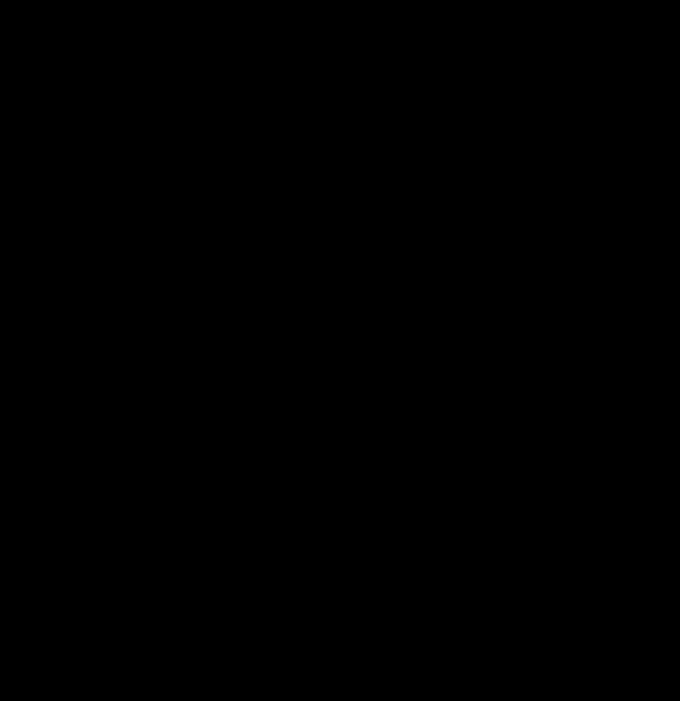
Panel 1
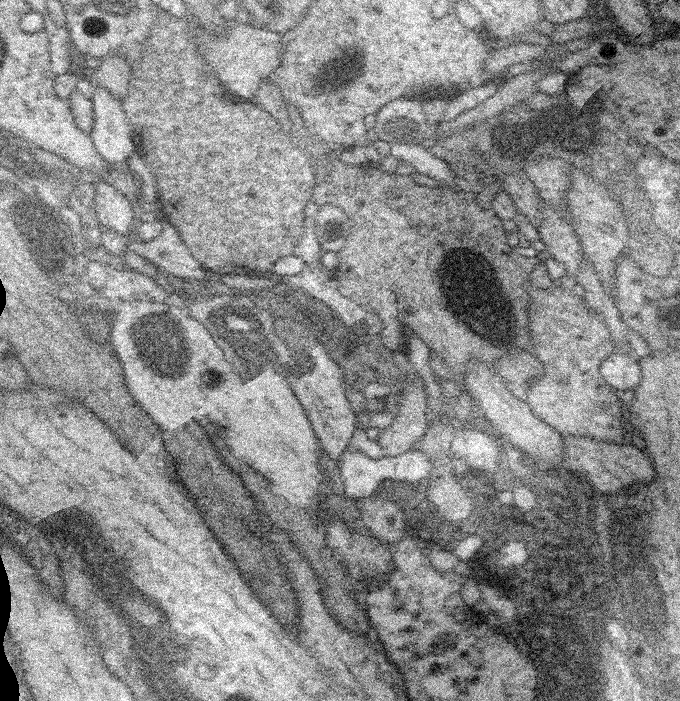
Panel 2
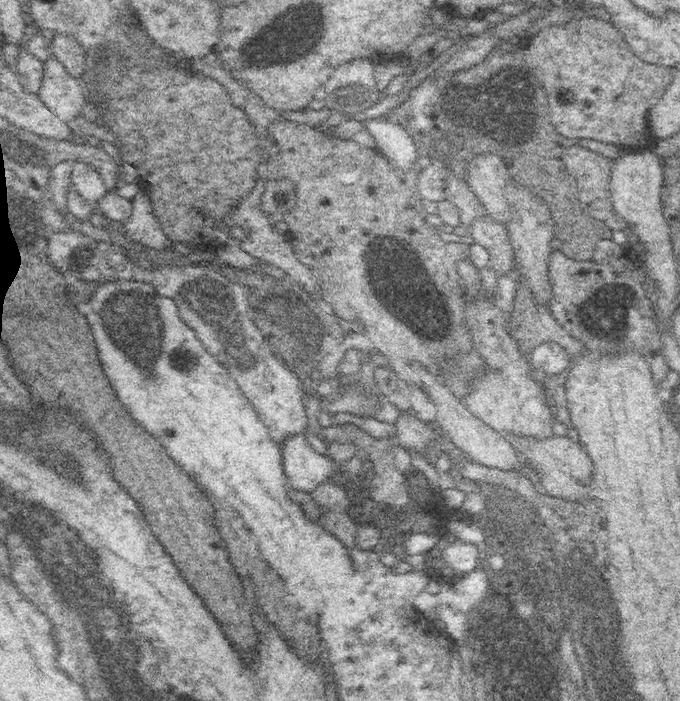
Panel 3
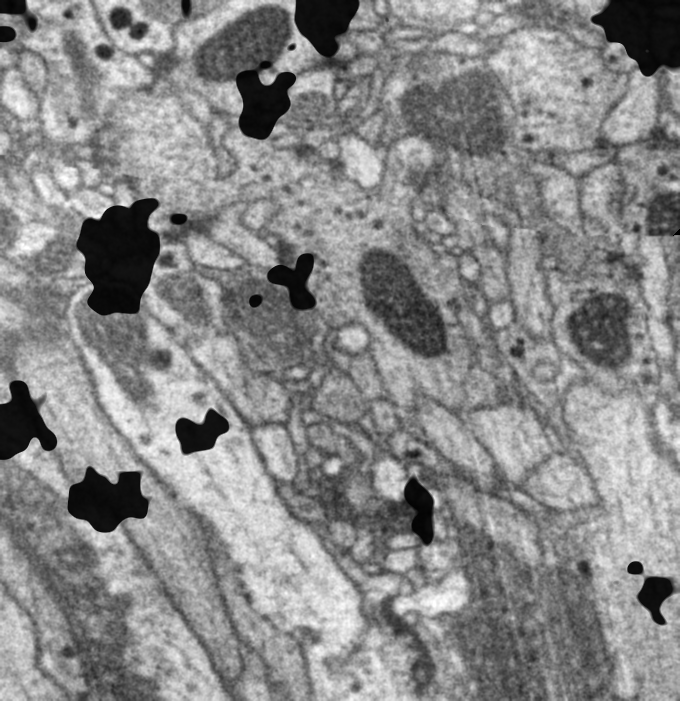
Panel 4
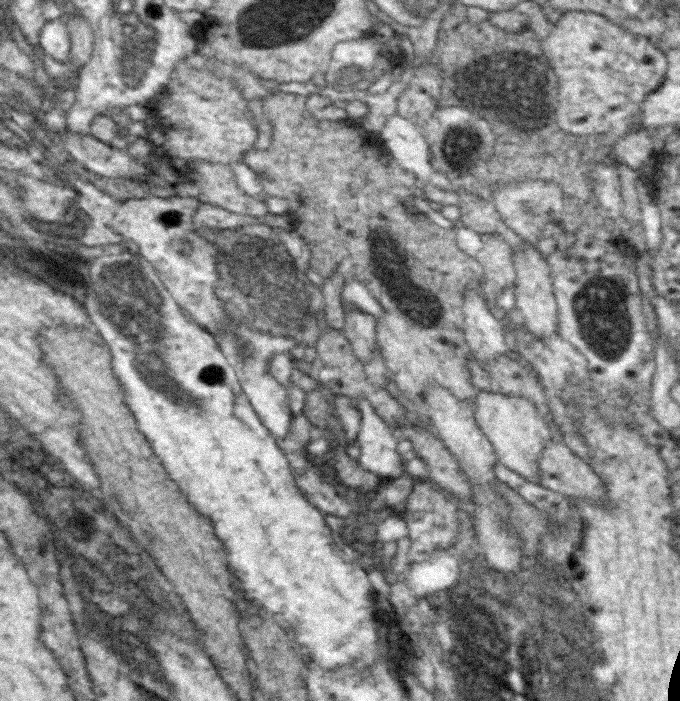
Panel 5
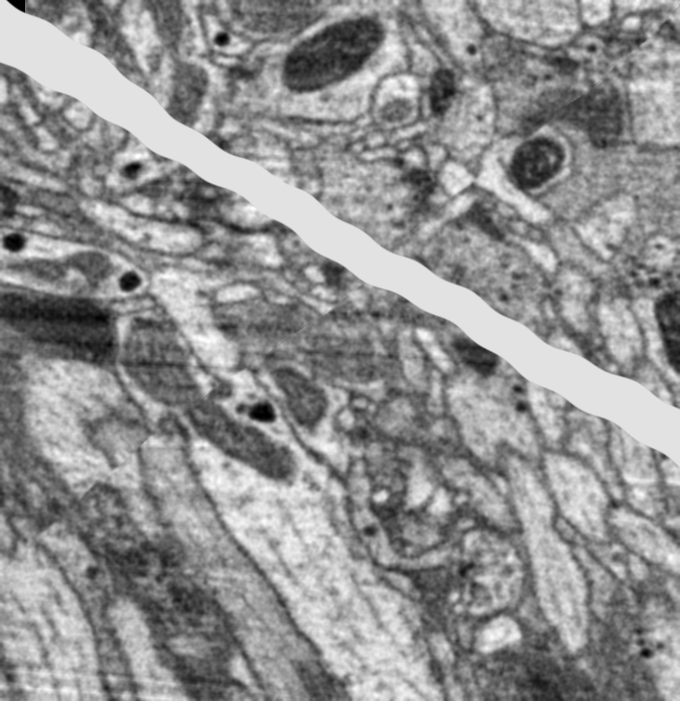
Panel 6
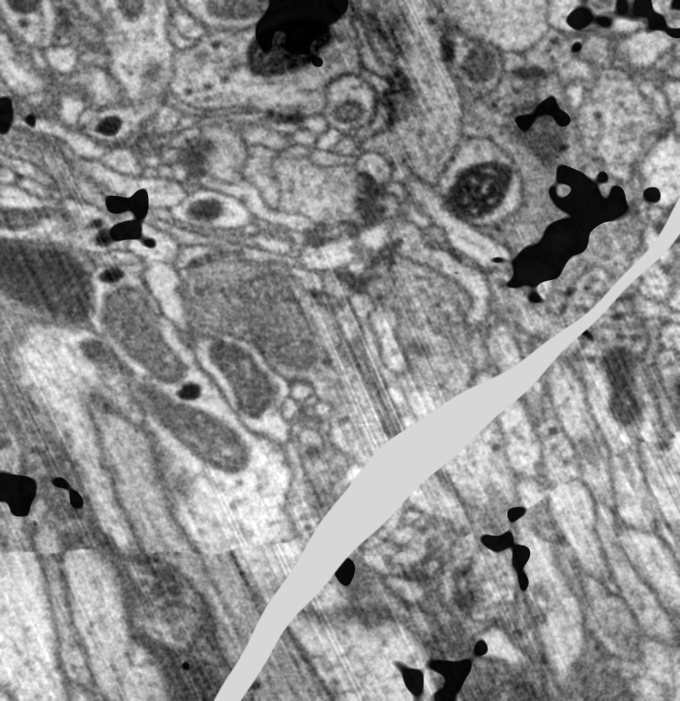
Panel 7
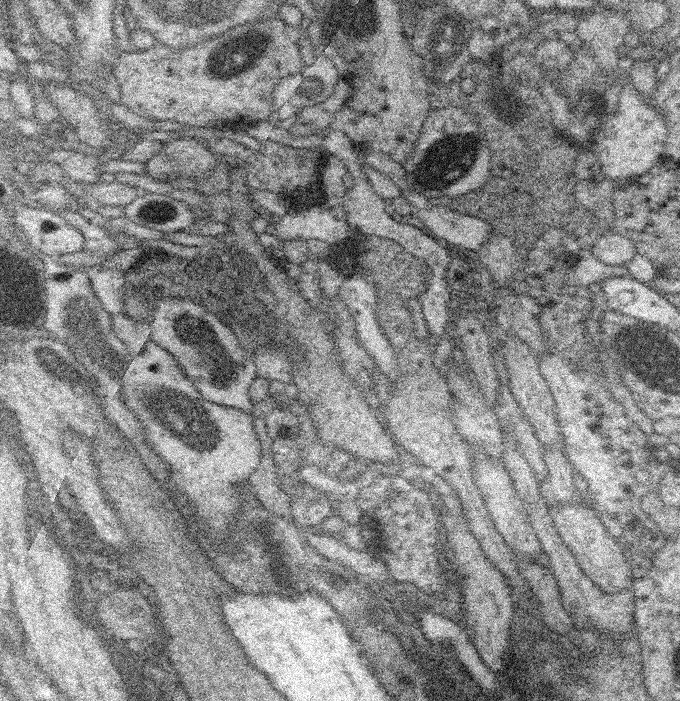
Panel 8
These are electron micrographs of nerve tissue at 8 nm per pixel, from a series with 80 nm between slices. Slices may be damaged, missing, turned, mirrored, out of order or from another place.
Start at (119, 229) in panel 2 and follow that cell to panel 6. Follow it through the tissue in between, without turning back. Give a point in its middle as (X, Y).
(160, 24)

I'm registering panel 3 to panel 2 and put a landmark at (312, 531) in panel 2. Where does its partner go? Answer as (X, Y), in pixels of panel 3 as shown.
(259, 530)

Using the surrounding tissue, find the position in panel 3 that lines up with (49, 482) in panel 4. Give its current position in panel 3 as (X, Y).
(72, 483)

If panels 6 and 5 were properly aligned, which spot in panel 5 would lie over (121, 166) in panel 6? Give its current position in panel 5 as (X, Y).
(90, 88)

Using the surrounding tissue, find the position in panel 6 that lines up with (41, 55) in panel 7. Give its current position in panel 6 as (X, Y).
(53, 109)

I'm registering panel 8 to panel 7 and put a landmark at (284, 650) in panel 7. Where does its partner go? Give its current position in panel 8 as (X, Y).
(204, 615)

